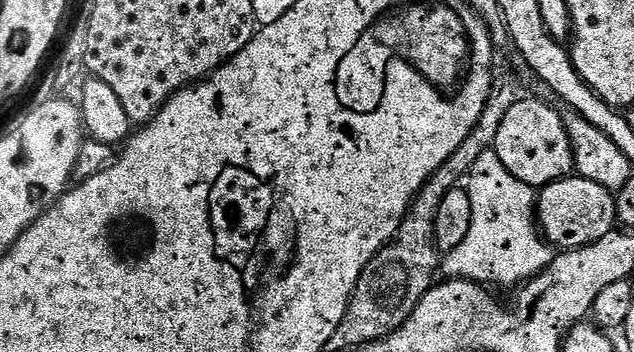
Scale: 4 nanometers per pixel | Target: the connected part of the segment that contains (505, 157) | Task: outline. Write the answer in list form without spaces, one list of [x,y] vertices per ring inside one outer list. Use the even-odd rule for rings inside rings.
[[[527,98],[524,102],[516,102],[516,106],[504,114],[492,150],[517,180],[535,190],[575,171],[574,150],[563,117],[560,114],[558,117],[557,110],[549,108],[542,100]]]

